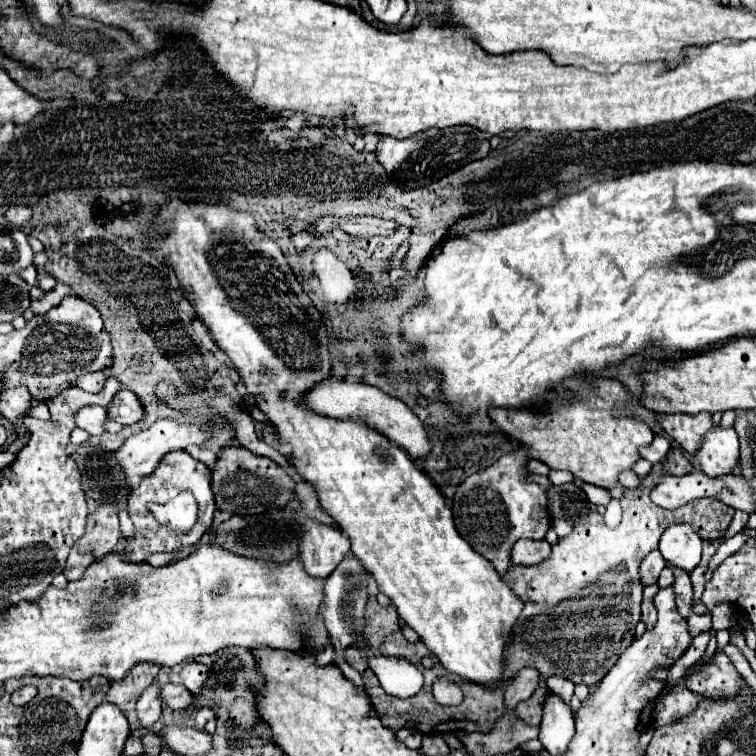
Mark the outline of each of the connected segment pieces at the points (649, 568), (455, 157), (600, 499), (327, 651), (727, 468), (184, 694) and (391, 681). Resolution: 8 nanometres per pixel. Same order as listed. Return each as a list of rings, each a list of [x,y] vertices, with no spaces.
[[[654,550],[650,552],[648,558],[644,558],[642,566],[640,566],[640,578],[642,578],[642,584],[656,584],[662,568],[666,566],[660,550]]]
[[[452,126],[444,130],[420,132],[404,140],[382,136],[376,148],[376,160],[400,190],[416,190],[448,176],[448,172],[456,172],[456,168],[464,168],[464,164],[470,164],[472,160],[484,158],[488,152],[490,142],[484,132],[472,126]]]
[[[584,483],[581,489],[586,494],[587,500],[595,505],[607,506],[607,504],[611,500],[611,495],[609,490],[606,490],[604,488]]]
[[[328,643],[323,647],[320,656],[316,658],[316,663],[319,666],[326,666],[328,664],[336,664],[340,668],[340,658],[335,655],[334,647]]]
[[[716,426],[712,432],[708,432],[700,452],[696,452],[696,460],[710,478],[732,474],[740,460],[738,436],[734,428]]]
[[[164,684],[162,702],[166,702],[174,710],[184,710],[192,704],[192,694],[186,690],[184,684]]]
[[[366,654],[368,666],[378,676],[386,694],[396,698],[412,698],[424,686],[422,672],[408,660],[386,654]]]

